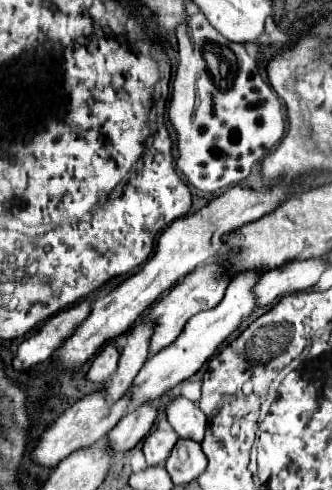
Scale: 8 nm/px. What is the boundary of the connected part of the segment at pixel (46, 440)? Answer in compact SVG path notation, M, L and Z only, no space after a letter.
M105 388L91 392L87 396L83 396L81 400L77 400L73 406L69 406L63 416L59 416L39 438L37 448L33 450L33 460L41 466L57 466L63 458L67 458L71 452L79 450L79 448L87 448L93 446L97 440L101 440L103 436L107 436L109 430L113 430L113 426L127 414L131 404L131 390L127 390L127 394L123 394L121 400L109 404L105 398Z

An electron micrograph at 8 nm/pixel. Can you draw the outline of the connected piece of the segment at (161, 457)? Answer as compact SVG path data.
M153 430L143 442L143 454L147 458L147 466L165 464L179 436L173 430Z

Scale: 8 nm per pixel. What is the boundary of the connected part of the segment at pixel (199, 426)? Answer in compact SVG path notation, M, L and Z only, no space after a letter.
M183 396L175 398L167 406L167 420L181 438L191 438L195 442L203 442L207 418L201 412L201 408L197 404L193 404L191 400L187 400Z

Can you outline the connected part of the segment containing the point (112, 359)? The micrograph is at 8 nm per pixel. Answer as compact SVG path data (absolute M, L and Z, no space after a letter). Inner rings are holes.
M115 342L105 344L105 346L97 352L95 360L91 362L91 368L89 368L89 372L87 372L87 378L89 378L91 382L99 382L99 384L107 382L109 376L111 376L111 374L115 372L115 368L117 368L117 360L119 360L119 352L117 352L117 348L115 348Z

